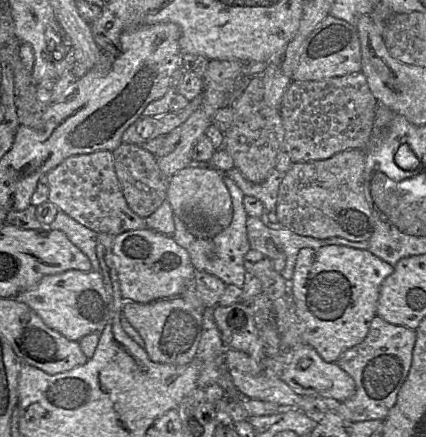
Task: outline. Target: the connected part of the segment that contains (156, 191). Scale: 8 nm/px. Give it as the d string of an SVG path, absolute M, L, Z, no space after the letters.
M122 143L112 153L115 172L128 206L140 217L148 217L166 199L169 177L160 170L154 154L140 145Z

